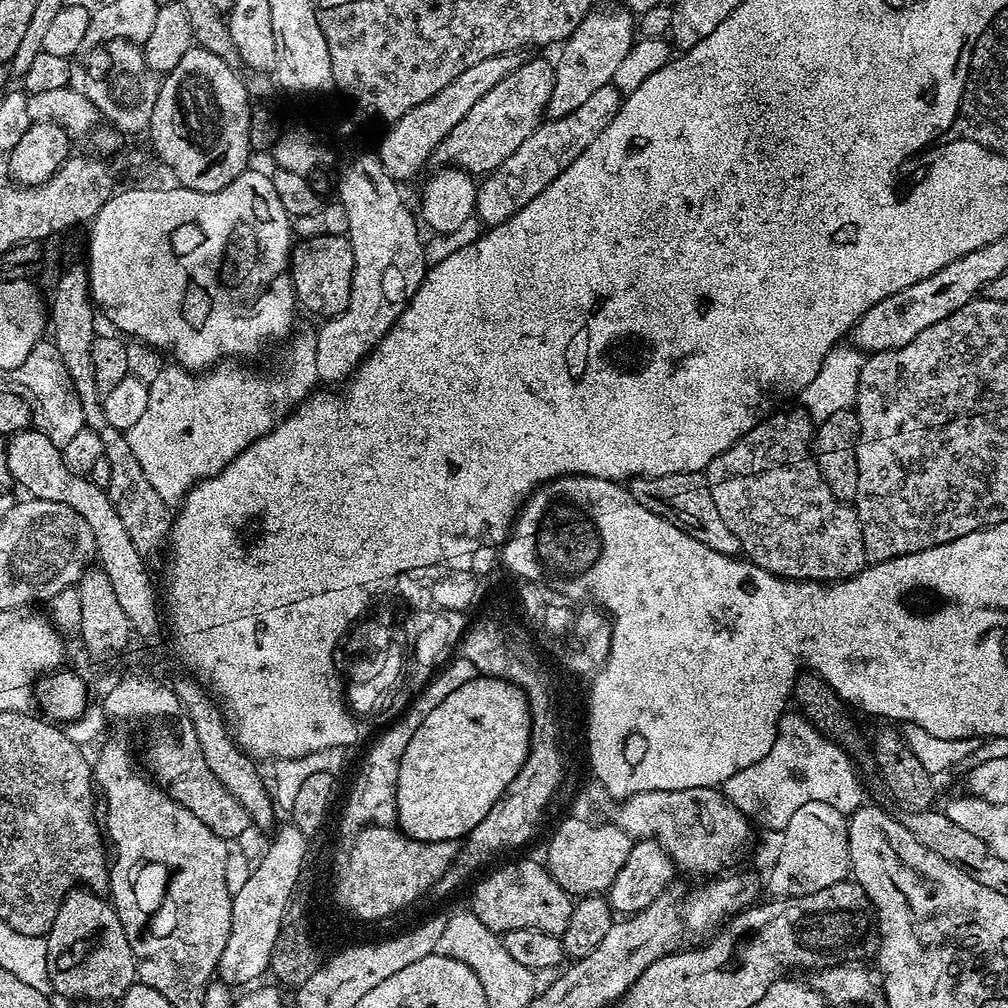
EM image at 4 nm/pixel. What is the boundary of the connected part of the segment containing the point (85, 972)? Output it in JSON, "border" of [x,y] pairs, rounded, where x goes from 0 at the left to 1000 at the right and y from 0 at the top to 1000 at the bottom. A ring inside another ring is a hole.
{"border":[[[76,879],[65,887],[58,903],[58,911],[54,911],[46,932],[48,935],[46,954],[49,956],[49,970],[55,987],[68,988],[76,994],[84,992],[117,994],[123,989],[125,982],[129,982],[129,978],[136,975],[135,947],[133,942],[129,942],[125,923],[121,923],[121,915],[110,896],[100,886],[93,885],[90,881]]]}

